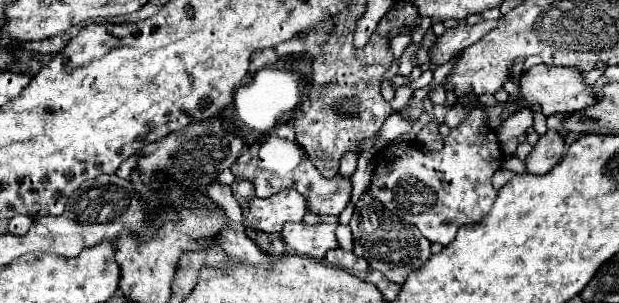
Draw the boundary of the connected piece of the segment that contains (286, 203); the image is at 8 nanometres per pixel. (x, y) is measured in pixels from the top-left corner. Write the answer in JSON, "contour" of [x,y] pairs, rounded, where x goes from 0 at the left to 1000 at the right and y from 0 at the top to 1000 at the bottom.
{"contour":[[[451,630],[431,657],[412,650],[393,696],[396,743],[405,743],[428,769],[454,769],[457,743],[473,729],[486,736],[499,703],[499,670],[483,630]]]}

